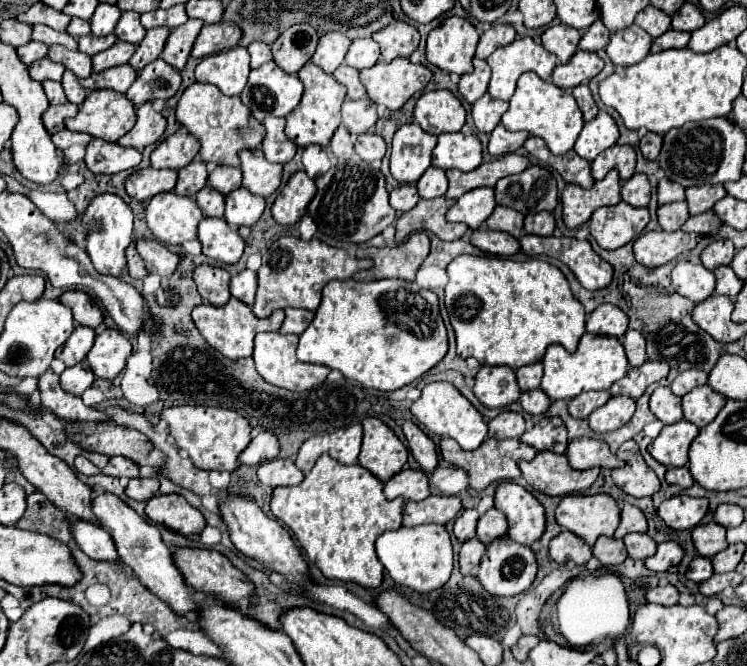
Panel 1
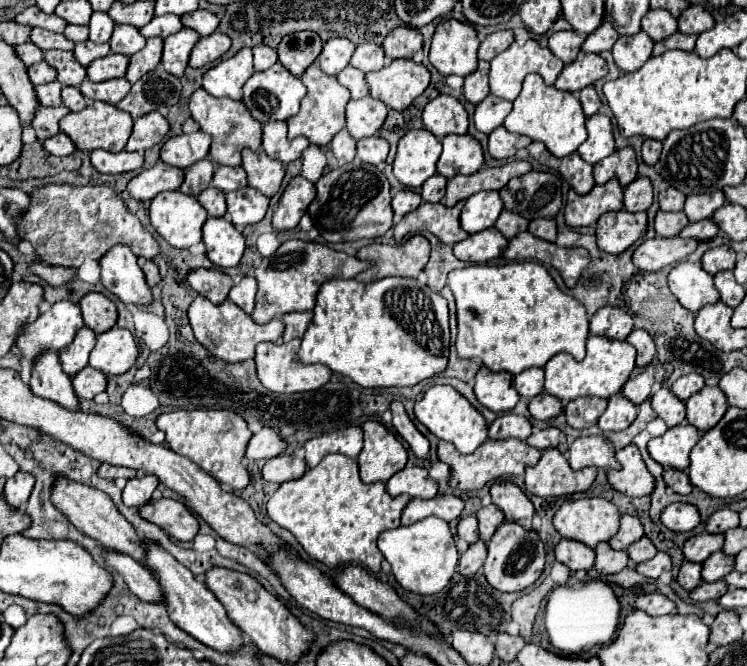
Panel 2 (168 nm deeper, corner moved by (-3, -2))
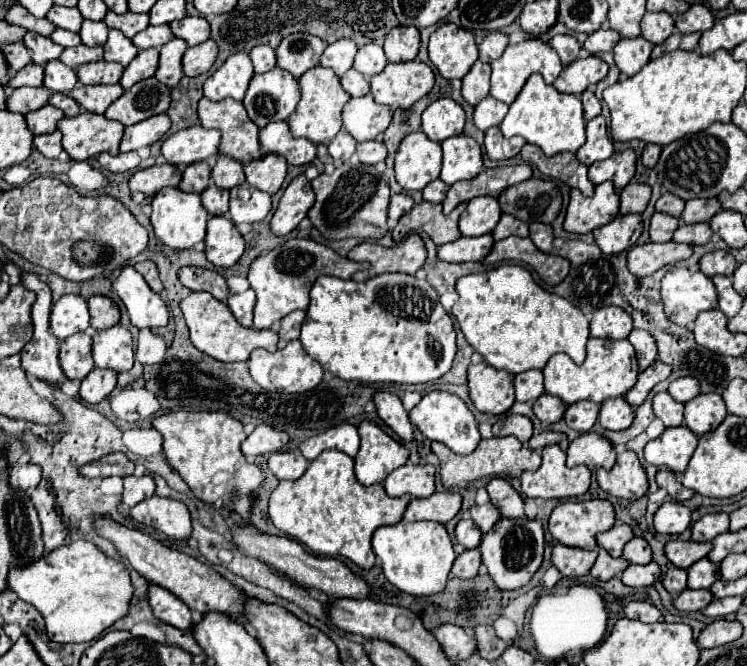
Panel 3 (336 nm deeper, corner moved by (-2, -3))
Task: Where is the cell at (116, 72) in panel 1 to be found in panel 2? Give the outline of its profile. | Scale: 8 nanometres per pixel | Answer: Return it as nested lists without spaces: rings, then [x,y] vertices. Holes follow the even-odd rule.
[[[114,78],[114,80],[106,80],[106,82],[98,82],[98,84],[84,80],[80,86],[80,92],[92,100],[116,104],[130,92],[130,82],[126,78]]]

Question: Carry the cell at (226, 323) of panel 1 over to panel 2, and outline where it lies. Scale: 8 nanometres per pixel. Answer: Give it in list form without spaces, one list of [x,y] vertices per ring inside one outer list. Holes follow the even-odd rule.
[[[198,296],[190,308],[188,308],[190,326],[194,330],[196,340],[216,358],[222,358],[226,362],[242,362],[248,358],[254,358],[254,348],[260,342],[278,342],[284,332],[282,320],[270,320],[268,324],[258,326],[248,314],[244,314],[236,304],[230,300],[224,300],[222,304],[212,304],[208,298]]]

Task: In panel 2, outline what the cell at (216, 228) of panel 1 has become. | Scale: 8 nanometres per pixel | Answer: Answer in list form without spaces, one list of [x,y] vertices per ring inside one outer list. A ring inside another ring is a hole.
[[[208,218],[204,224],[206,256],[222,268],[238,266],[244,252],[244,236],[234,228],[228,218]]]

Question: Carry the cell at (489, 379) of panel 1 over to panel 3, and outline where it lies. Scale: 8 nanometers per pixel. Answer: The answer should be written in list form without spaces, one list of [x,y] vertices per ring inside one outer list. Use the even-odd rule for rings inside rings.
[[[485,361],[479,365],[471,365],[469,373],[469,397],[477,411],[501,415],[511,409],[515,403],[513,393],[513,375],[505,371],[497,371]]]

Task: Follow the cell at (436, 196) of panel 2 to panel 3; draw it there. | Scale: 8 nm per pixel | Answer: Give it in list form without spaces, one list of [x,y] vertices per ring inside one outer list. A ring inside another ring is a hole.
[[[435,179],[423,189],[423,199],[431,203],[442,203],[447,191],[449,191],[449,185],[443,183],[441,179]]]

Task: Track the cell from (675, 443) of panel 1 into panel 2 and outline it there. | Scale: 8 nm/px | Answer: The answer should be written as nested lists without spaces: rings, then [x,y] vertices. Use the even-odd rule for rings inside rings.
[[[690,424],[668,428],[664,436],[648,442],[648,454],[664,468],[686,470],[690,466],[690,450],[698,444],[700,432]]]

